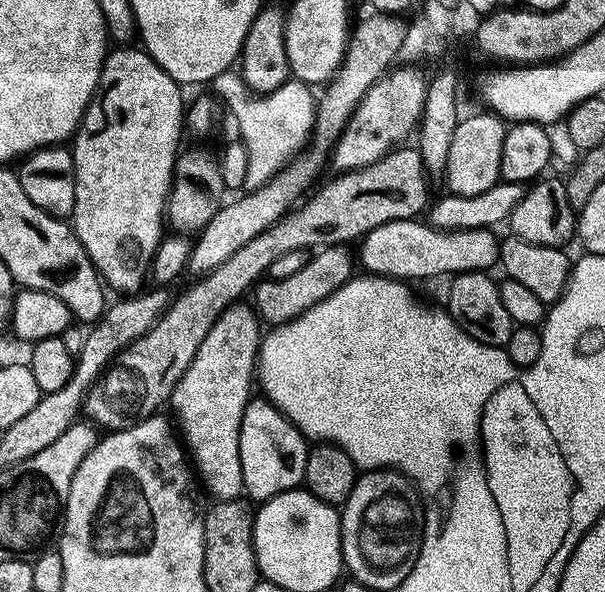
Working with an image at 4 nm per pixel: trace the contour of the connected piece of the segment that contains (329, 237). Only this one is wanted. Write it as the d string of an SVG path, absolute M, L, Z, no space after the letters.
M412 146L401 147L374 166L332 179L336 180L330 181L320 193L317 191L298 210L301 212L294 212L269 232L254 238L254 242L242 246L230 262L222 262L218 270L197 279L193 288L186 289L178 298L176 296L155 326L112 361L116 370L107 370L93 385L84 401L83 415L96 428L109 433L131 429L140 415L145 418L157 415L160 407L171 401L178 382L186 370L190 370L202 342L206 342L206 334L214 330L214 322L218 322L220 315L241 301L247 292L249 295L269 275L278 258L292 251L355 245L378 230L378 226L423 217L430 204L430 175L419 151Z

